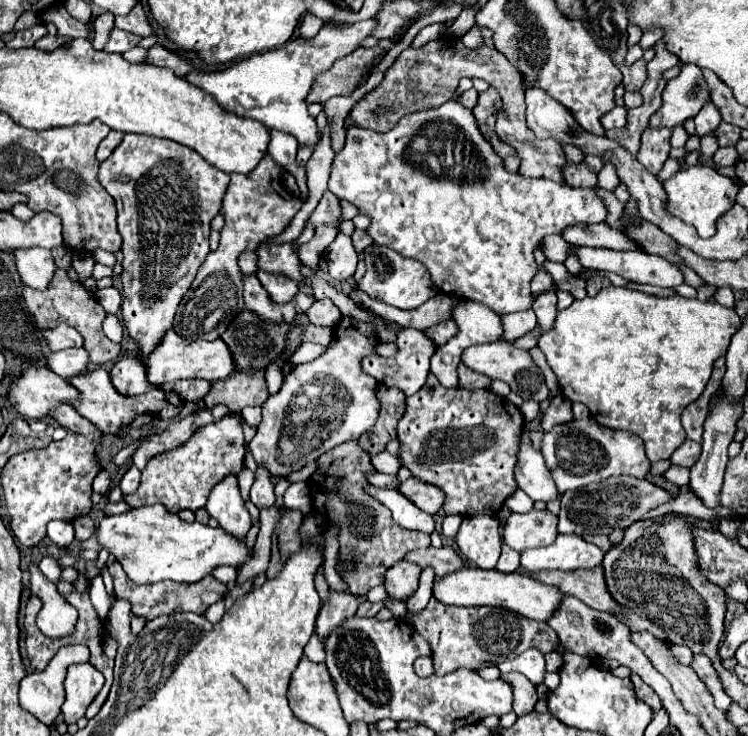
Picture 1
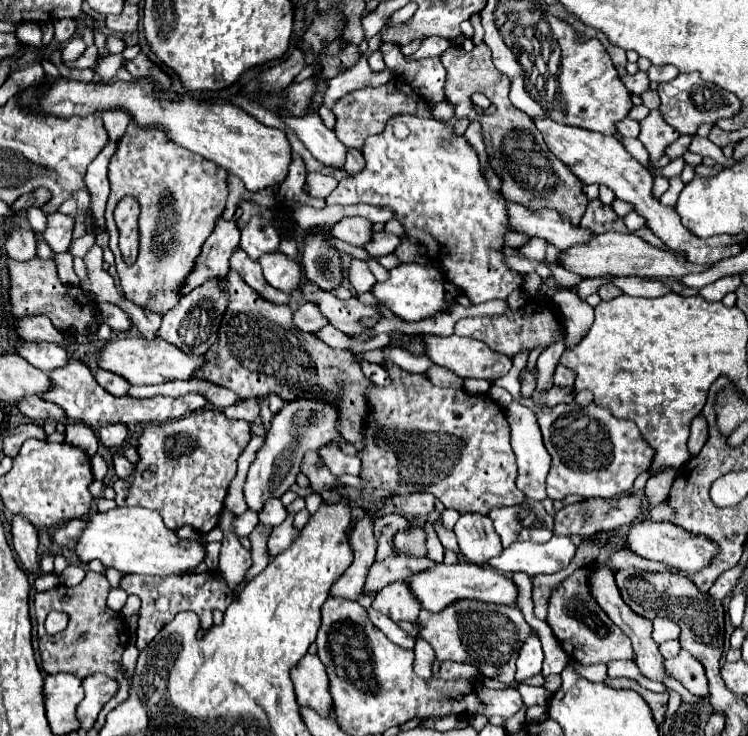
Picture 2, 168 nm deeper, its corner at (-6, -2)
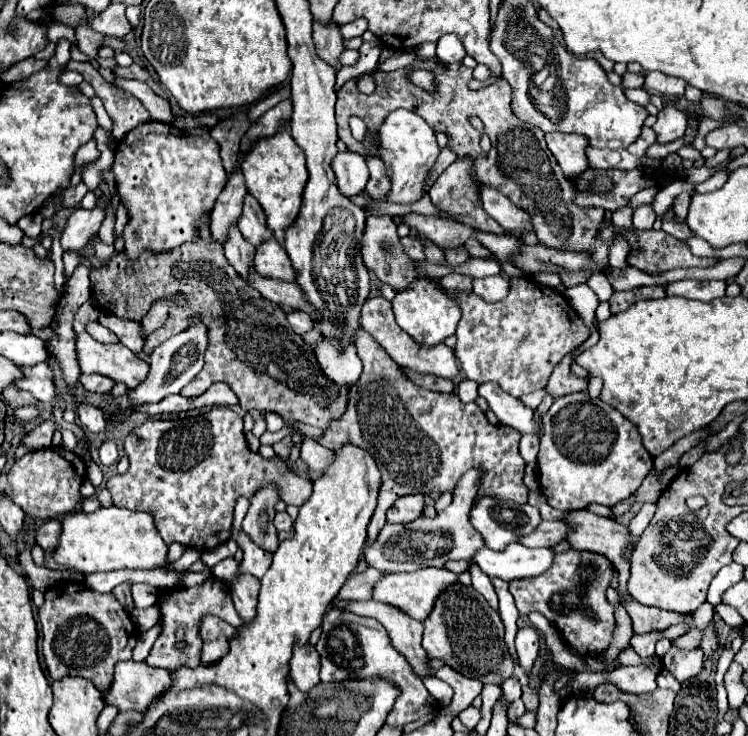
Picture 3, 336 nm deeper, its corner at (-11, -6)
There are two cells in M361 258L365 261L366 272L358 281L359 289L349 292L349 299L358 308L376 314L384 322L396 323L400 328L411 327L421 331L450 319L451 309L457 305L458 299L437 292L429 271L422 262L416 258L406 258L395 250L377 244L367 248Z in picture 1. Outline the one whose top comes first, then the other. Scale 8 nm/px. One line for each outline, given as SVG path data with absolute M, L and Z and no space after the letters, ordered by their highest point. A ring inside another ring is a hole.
M377 244L367 248L361 258L365 261L366 272L358 281L358 290L362 290L366 295L388 304L390 307L402 311L414 310L437 293L427 267L416 258L406 258L395 250Z
M351 290L349 299L353 300L358 308L367 310L382 321L390 321L400 325L400 328L415 328L421 331L427 330L435 323L450 319L451 309L457 305L458 299L442 292L437 292L432 298L423 303L421 307L414 310L402 311L401 309L390 307L388 304L371 298L362 290Z

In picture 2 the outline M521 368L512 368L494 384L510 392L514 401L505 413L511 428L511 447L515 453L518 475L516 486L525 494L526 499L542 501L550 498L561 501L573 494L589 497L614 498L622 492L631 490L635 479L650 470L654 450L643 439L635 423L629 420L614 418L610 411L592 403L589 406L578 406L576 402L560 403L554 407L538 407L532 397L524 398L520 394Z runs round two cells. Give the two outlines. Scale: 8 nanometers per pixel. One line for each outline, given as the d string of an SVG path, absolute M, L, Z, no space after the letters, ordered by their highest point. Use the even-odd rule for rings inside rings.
M512 368L505 376L494 380L494 384L508 390L514 401L520 402L522 406L527 406L535 413L536 422L539 423L542 432L545 449L551 455L551 465L546 481L546 492L550 500L561 501L568 494L578 494L578 496L584 496L585 499L589 497L614 498L622 492L631 490L634 485L633 482L639 474L645 472L645 470L650 470L654 450L643 439L635 423L614 418L609 410L597 406L595 403L582 407L572 401L570 403L560 403L554 407L538 407L534 404L532 397L524 399L521 397L520 381L521 368Z
M513 401L504 409L511 428L511 447L515 453L518 475L516 486L525 494L526 499L542 501L548 498L546 481L551 465L551 455L545 449L539 423L535 413L520 402Z

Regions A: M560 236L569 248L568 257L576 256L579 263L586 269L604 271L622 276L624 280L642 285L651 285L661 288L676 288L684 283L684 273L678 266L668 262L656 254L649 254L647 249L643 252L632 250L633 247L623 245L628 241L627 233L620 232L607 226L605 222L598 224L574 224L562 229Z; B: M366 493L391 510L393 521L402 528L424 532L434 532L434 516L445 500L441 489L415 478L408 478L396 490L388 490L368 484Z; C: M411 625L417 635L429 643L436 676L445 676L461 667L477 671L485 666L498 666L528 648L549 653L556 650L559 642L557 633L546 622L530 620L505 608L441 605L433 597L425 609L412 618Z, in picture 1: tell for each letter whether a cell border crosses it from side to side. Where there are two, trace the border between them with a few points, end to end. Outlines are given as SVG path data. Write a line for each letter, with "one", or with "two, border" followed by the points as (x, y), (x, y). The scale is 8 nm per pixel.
A: two, border (569, 245), (616, 246), (629, 249)
B: two, border (398, 488), (409, 500), (432, 515)
C: one

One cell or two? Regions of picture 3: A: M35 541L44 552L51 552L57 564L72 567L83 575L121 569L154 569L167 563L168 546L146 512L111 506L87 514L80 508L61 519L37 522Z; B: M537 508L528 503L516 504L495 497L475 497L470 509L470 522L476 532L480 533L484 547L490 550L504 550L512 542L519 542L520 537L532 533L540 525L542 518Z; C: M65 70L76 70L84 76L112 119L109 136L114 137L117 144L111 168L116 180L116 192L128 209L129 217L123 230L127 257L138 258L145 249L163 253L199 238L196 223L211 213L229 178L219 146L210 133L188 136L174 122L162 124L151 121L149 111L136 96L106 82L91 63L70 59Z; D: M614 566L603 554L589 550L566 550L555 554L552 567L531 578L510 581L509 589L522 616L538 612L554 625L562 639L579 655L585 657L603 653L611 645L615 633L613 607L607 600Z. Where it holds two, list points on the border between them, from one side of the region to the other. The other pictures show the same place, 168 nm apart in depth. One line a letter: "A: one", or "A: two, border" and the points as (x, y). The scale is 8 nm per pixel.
A: two, border (61, 519), (57, 543), (55, 548), (49, 551)
B: one
C: two, border (150, 121), (136, 125), (117, 141)
D: one

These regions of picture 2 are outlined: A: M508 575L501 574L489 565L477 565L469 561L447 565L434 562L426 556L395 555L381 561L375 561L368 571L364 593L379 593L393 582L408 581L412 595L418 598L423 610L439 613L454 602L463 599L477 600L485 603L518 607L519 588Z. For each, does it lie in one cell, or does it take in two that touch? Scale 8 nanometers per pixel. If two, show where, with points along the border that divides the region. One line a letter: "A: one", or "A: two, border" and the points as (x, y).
A: two, border (437, 563), (429, 569), (413, 574), (407, 580)

